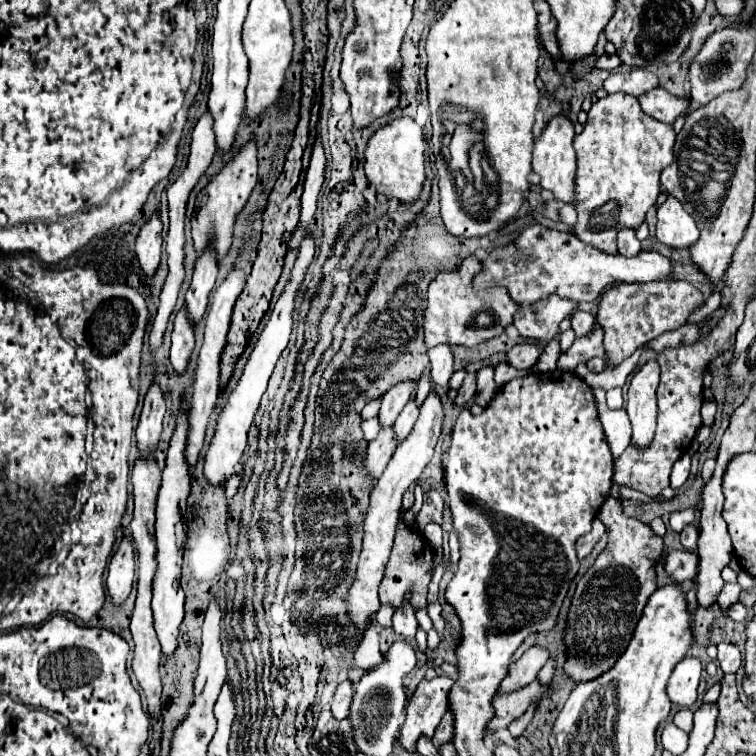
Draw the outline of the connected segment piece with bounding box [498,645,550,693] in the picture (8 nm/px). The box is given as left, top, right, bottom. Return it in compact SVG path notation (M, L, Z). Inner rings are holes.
M542 645L530 647L516 663L510 663L510 673L508 679L500 685L498 693L510 693L518 691L520 687L528 685L532 679L536 679L538 671L544 667L544 663L550 659L550 651Z

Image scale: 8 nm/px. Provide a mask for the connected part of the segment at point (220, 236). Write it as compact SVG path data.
M248 141L238 153L234 153L234 157L204 185L204 189L198 193L196 197L196 209L192 215L192 239L194 239L194 247L198 253L202 253L208 247L208 239L210 235L216 237L216 251L218 251L218 259L222 259L228 253L228 247L232 243L232 225L236 215L242 211L242 207L246 205L250 191L254 189L256 181L258 181L258 149L254 141Z

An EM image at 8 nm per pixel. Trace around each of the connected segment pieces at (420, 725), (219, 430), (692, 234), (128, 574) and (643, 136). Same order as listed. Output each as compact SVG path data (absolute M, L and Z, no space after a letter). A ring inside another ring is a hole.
M448 677L420 681L408 703L408 717L398 735L398 743L408 753L416 753L416 741L420 735L434 735L442 715L448 711L448 687L452 687L452 679Z
M304 237L304 241L300 243L300 253L298 253L298 261L294 265L294 271L292 271L292 281L286 285L286 291L282 293L282 297L278 299L266 327L262 329L246 365L244 365L244 371L242 371L242 377L238 379L234 391L228 395L224 407L220 409L218 417L216 417L216 427L214 427L214 435L212 439L208 441L208 447L204 451L204 477L208 481L208 485L212 487L218 487L218 485L224 485L234 473L236 473L236 467L240 463L240 457L246 449L246 435L248 435L248 429L254 421L254 415L258 411L258 405L260 405L260 397L262 393L266 391L266 383L274 371L274 365L280 357L280 353L286 349L288 345L288 339L290 339L290 331L292 331L292 309L296 305L296 289L300 285L300 281L304 279L306 275L306 269L308 265L312 263L314 259L314 253L316 253L316 247L314 247L314 241L310 237Z
M668 195L668 199L658 207L656 239L674 249L688 249L698 237L700 231L694 219L682 209L674 195Z
M122 535L122 541L118 545L118 551L114 553L110 567L108 567L108 579L106 579L106 589L112 601L118 605L126 601L126 597L132 591L132 581L136 573L136 561L134 561L134 547L132 547L132 537Z
M614 93L592 103L586 127L574 139L574 149L578 155L578 175L576 175L578 223L574 227L574 235L592 247L598 247L600 251L616 253L618 251L616 235L620 227L636 229L644 221L646 211L656 203L656 197L660 193L660 173L674 159L674 127L656 121L650 115L644 115L636 97Z

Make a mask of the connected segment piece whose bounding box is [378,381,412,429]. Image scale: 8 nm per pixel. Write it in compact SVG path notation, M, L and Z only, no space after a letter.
M402 381L382 395L382 405L380 405L380 413L378 413L378 421L380 421L382 429L394 425L396 417L406 407L406 403L410 399L410 393L412 393L412 383Z

